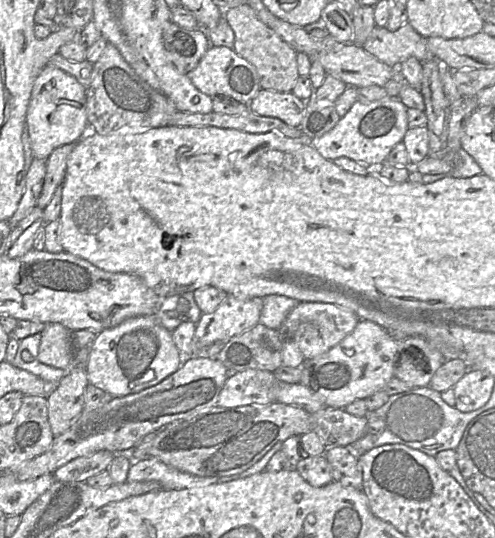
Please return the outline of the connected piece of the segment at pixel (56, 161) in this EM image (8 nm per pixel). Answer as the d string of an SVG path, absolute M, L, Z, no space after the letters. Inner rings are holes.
M70 143L58 147L47 158L46 176L36 205L39 208L44 209L49 204L57 187L62 185L66 174L67 161L74 146L75 143Z

